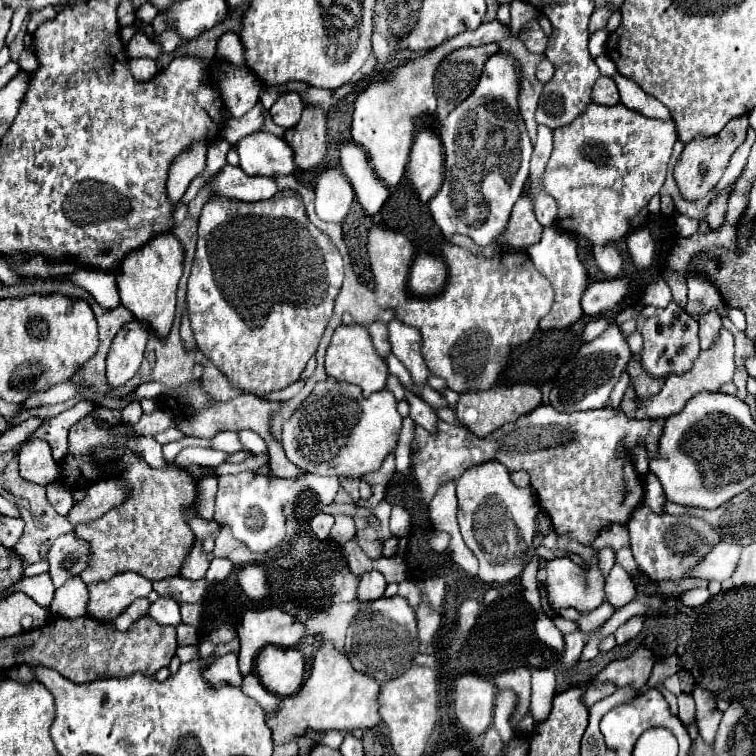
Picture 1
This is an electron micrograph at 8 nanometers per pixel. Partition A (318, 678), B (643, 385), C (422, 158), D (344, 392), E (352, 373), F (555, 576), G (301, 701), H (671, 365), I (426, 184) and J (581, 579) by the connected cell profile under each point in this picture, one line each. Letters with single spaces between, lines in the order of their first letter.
A G
B
C I
D
E
F J
H

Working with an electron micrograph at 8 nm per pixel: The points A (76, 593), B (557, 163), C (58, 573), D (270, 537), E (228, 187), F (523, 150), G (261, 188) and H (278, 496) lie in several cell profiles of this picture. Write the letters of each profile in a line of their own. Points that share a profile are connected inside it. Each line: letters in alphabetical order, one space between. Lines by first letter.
A
B
C
D H
E G
F

